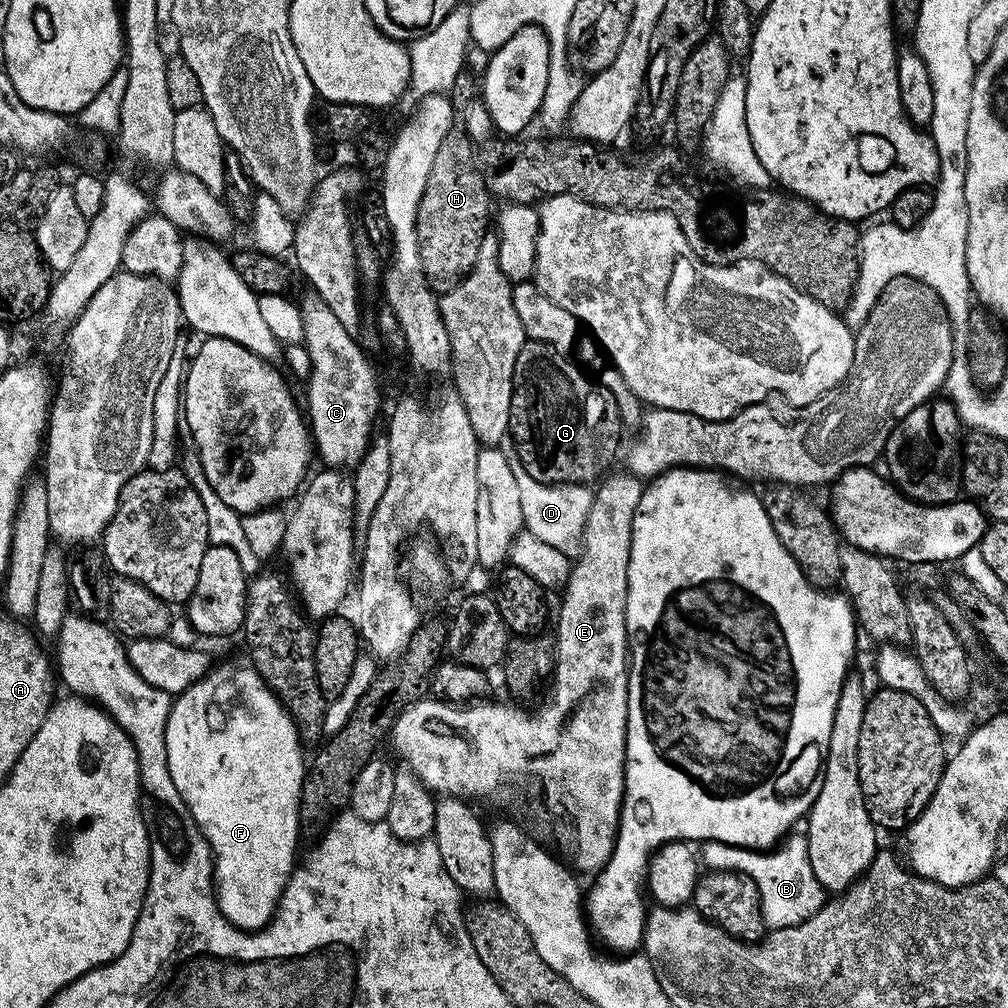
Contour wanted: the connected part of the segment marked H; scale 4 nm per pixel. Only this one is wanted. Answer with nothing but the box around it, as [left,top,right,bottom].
[417,130,490,289]

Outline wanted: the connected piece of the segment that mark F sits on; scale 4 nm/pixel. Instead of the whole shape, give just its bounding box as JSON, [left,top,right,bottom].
[165,664,306,932]

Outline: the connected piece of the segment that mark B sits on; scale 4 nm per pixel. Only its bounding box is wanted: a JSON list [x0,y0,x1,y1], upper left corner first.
[698,837,826,929]

